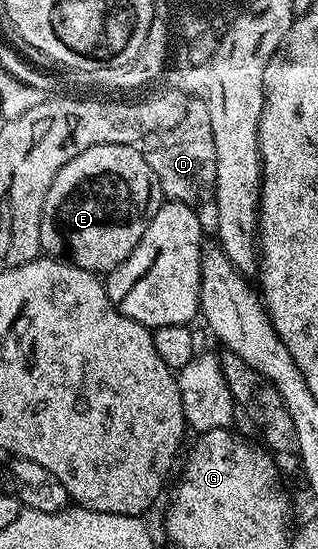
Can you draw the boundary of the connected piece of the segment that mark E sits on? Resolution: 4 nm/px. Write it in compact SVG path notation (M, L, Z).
M95 144L58 170L40 219L40 247L49 257L63 258L87 272L110 273L126 262L165 200L139 147Z

